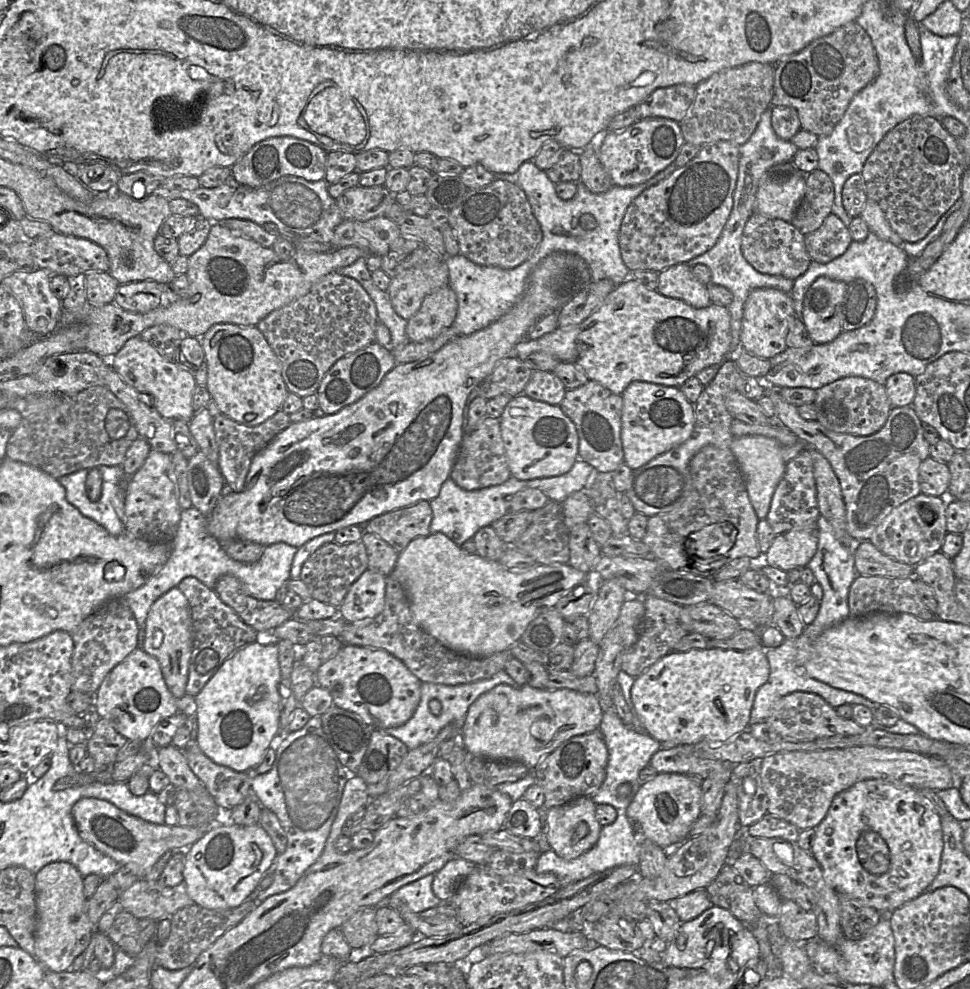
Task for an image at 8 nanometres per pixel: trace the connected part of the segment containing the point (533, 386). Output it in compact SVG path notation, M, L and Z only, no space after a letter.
M534 370L523 394L537 401L560 405L566 391L567 389L561 379L553 372Z

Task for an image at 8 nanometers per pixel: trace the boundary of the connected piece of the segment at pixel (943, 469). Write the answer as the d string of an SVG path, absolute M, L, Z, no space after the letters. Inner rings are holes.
M926 458L919 467L921 492L933 496L945 496L948 490L950 472L947 463Z

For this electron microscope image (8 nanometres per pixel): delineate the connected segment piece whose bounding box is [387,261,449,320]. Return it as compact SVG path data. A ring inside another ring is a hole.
M443 261L403 271L391 279L387 293L395 312L408 320L416 314L427 295L448 284L449 270Z

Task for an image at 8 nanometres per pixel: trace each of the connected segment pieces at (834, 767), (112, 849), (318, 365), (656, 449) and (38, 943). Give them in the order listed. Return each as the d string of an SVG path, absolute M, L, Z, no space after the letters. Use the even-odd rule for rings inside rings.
M868 745L820 751L778 752L759 761L759 774L768 797L768 813L795 825L800 831L817 827L825 818L834 797L863 780L883 779L897 786L910 786L918 790L924 788L943 790L954 786L950 768L936 757Z
M97 798L80 799L74 804L72 814L82 839L130 869L139 879L143 879L166 852L183 852L212 829L211 826L182 827L150 823Z
M335 271L320 278L306 295L271 312L256 326L281 363L281 373L288 391L304 398L317 392L323 377L338 359L375 342L377 323L375 303L364 288L355 279Z
M633 381L621 396L621 442L624 463L631 470L636 470L653 458L679 446L691 436L695 425L694 404L679 387Z
M64 861L51 862L35 874L34 951L35 958L46 971L70 970L73 960L84 952L96 930L86 915L83 879L74 865Z

